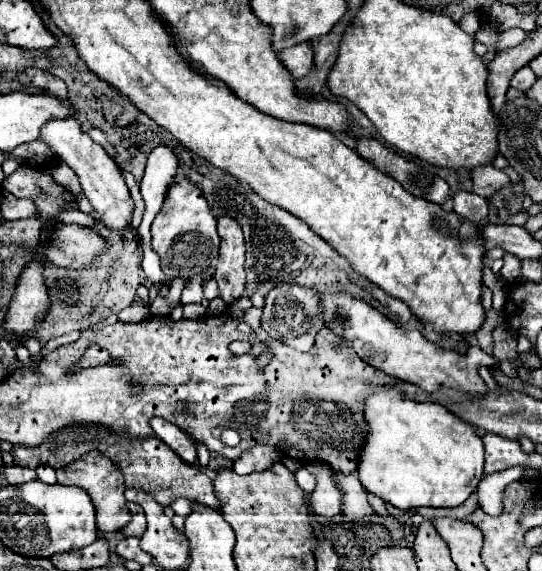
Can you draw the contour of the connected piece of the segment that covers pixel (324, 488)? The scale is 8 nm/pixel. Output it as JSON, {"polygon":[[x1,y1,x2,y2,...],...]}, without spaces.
{"polygon":[[307,462,305,468,317,478,317,488,311,494,311,502,313,502,313,512,321,514,325,518,333,518,335,510,341,508,341,492,337,490,335,482,331,480,329,468,327,464,319,464,315,462]]}

